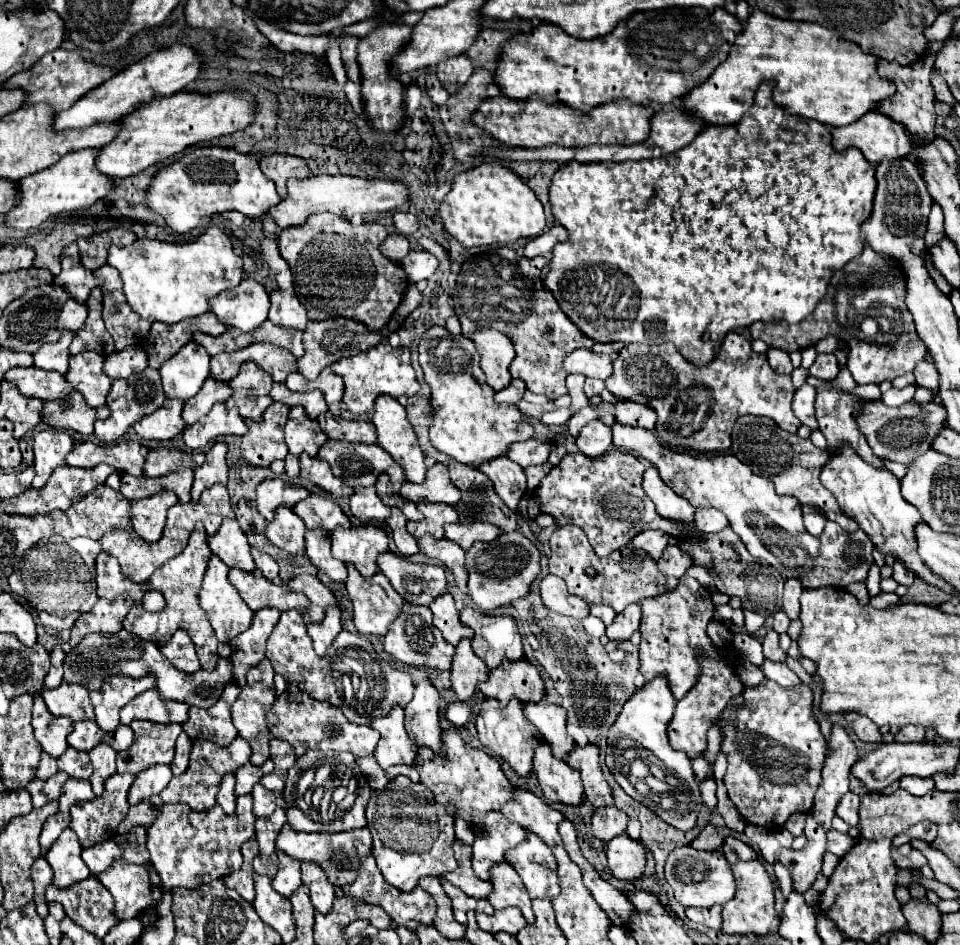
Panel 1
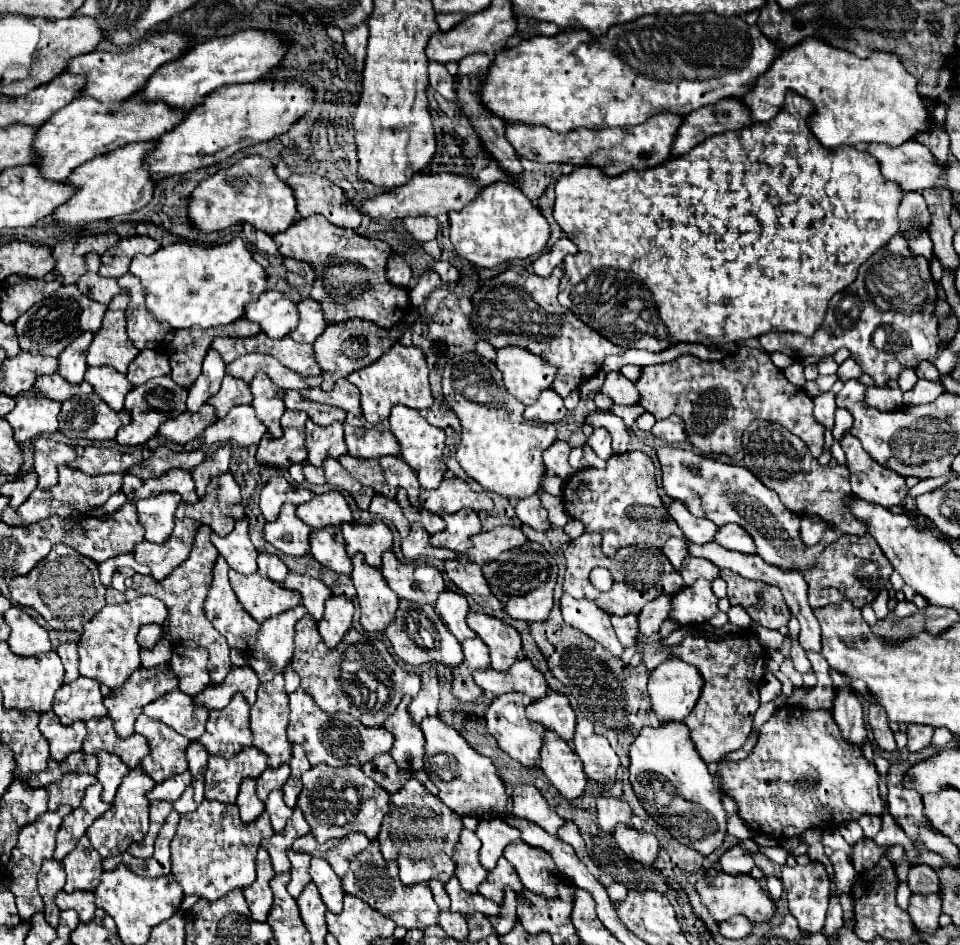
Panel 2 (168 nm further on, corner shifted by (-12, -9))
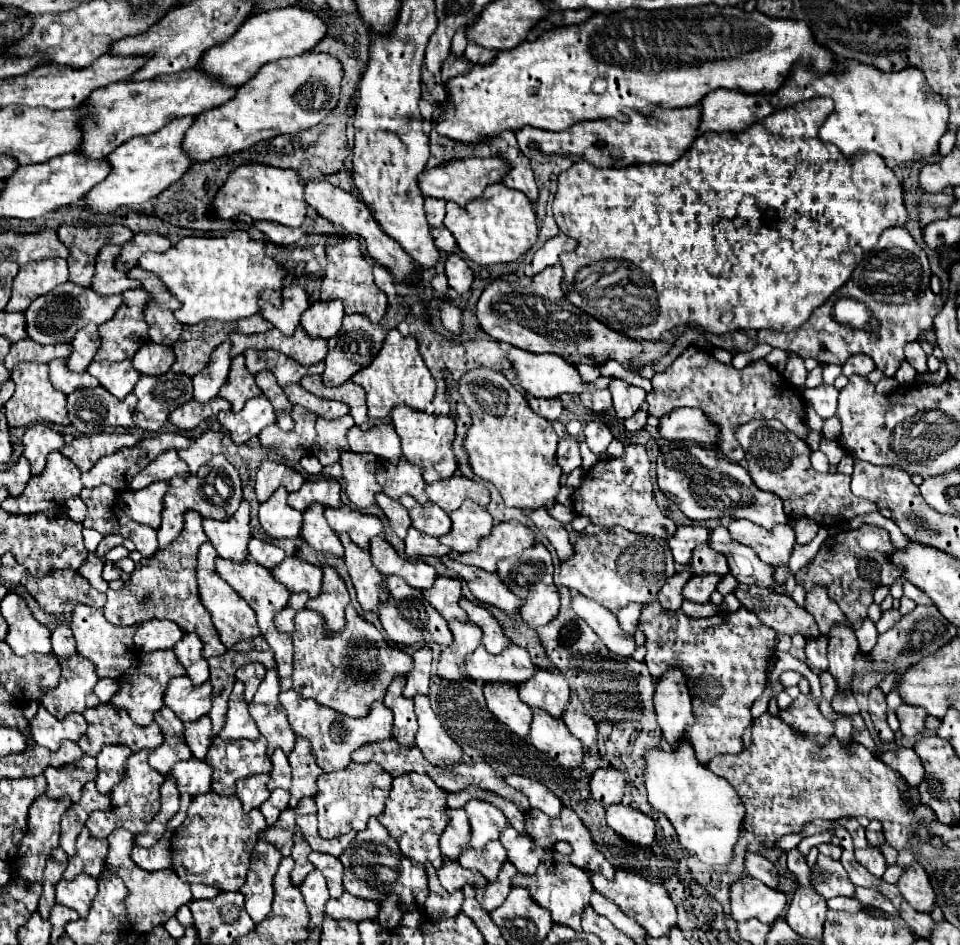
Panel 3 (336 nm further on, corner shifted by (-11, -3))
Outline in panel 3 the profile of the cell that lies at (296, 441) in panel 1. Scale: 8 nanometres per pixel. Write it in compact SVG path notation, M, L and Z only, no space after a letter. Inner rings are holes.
M345 415L337 421L327 421L323 417L317 419L317 439L313 443L313 455L323 463L331 465L339 461L341 451L349 451L349 443L345 439L347 431L355 425L351 415Z

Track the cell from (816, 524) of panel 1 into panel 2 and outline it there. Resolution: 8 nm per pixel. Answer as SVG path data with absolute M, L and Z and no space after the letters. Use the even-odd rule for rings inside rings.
M802 517L800 535L804 537L804 543L806 545L816 545L816 543L822 541L826 527L828 525L820 517Z

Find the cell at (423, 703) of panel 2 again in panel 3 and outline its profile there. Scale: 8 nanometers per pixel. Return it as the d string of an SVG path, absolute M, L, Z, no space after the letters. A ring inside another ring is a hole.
M423 643L413 653L413 669L405 677L403 695L415 697L417 693L427 693L429 679L431 679L431 647L427 643Z

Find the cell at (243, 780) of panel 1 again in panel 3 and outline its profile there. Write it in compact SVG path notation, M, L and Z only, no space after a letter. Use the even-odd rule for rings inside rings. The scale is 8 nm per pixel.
M275 749L275 753L271 755L273 761L273 771L271 771L271 781L269 787L281 787L281 789L289 789L291 787L291 767L289 767L289 759L283 751Z

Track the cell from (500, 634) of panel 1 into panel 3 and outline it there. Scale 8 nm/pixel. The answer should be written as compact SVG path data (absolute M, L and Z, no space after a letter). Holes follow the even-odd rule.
M461 599L461 607L465 609L469 621L473 621L483 631L483 647L489 653L499 653L509 645L509 639L505 637L499 621L485 607L467 599Z

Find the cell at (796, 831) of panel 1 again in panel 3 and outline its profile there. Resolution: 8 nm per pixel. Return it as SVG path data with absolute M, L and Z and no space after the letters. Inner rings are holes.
M827 855L817 857L817 863L811 869L811 887L815 893L823 895L823 899L831 897L855 897L855 885L849 881L847 873L841 867L841 861L829 859Z

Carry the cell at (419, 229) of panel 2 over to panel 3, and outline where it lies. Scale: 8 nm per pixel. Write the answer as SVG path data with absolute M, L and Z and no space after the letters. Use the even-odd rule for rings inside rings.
M427 197L425 199L425 213L427 213L427 221L431 227L441 227L443 215L445 215L445 201Z

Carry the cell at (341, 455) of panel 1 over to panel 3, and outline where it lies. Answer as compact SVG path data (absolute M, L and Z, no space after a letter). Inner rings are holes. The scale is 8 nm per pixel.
M401 459L399 465L391 463L379 463L377 467L377 483L381 485L383 493L391 499L399 499L401 495L411 495L419 503L427 503L425 495L425 481L421 467L415 467L407 459Z

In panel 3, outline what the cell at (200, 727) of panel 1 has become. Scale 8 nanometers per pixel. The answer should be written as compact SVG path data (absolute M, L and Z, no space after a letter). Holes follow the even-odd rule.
M235 683L233 693L229 697L229 711L227 711L227 723L223 731L219 733L221 739L251 739L255 741L259 737L257 725L249 715L249 705L243 699L243 683Z

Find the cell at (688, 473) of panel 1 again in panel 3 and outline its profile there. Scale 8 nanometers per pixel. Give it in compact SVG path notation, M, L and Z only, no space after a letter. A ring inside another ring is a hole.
M667 441L661 447L657 457L657 485L693 521L733 517L749 519L765 529L773 529L777 523L789 523L781 499L769 491L759 491L751 483L747 469L713 449L703 449L689 441Z

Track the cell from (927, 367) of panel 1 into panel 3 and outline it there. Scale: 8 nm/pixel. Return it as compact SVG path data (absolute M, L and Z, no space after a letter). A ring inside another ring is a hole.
M917 341L907 343L905 347L905 361L909 361L909 365L917 371L917 373L925 373L927 369L927 355L921 349L921 345Z

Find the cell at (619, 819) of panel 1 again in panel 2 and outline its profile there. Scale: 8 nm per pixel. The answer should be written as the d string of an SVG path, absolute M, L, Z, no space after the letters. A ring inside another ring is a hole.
M600 795L598 797L598 825L602 831L612 833L616 825L626 825L632 827L632 811L626 803L616 801L614 797Z

